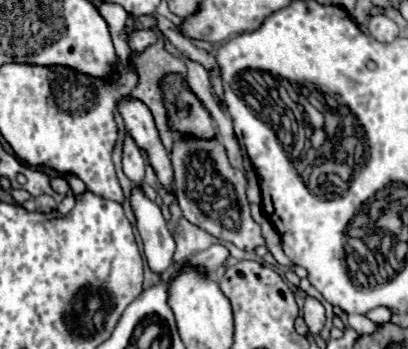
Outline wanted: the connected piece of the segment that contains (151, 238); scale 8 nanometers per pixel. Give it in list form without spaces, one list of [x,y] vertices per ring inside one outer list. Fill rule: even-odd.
[[[132,185],[130,205],[136,215],[136,229],[144,243],[144,255],[152,271],[164,273],[174,263],[176,243],[160,213],[160,207],[150,201],[140,185]]]

